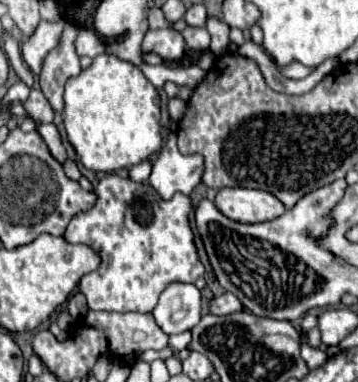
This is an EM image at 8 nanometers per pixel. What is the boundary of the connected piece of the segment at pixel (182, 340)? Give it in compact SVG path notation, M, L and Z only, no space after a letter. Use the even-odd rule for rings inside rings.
M185 331L182 334L171 335L168 340L168 345L174 351L180 351L184 349L191 341L191 332Z

